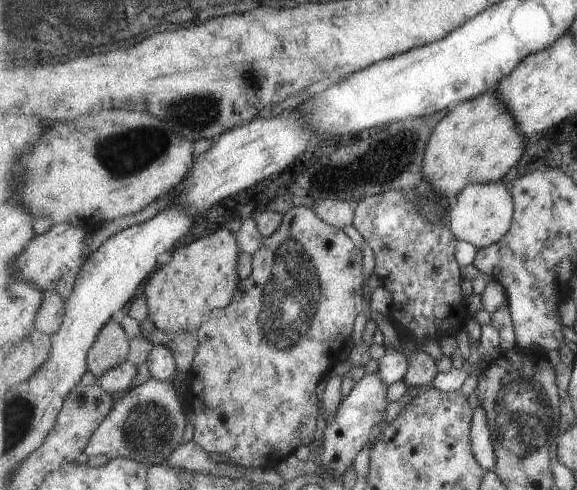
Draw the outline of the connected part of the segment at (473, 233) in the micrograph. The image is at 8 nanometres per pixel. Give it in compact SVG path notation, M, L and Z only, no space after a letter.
M502 180L482 184L474 182L462 190L456 201L449 204L450 228L458 240L464 240L478 249L488 247L510 231L515 214L513 193Z

